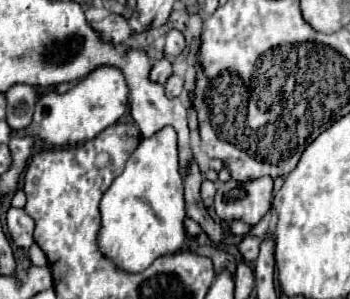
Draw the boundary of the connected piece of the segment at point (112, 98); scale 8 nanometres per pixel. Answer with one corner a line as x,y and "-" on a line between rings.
98,66
86,78
76,82
68,92
58,94
50,90
42,94
42,98
38,98
36,102
32,124
20,130
18,134
20,136
38,134
44,144
54,146
66,146
66,142
78,144
94,138
104,128
118,122
126,110
128,110
128,84
122,70
116,66

